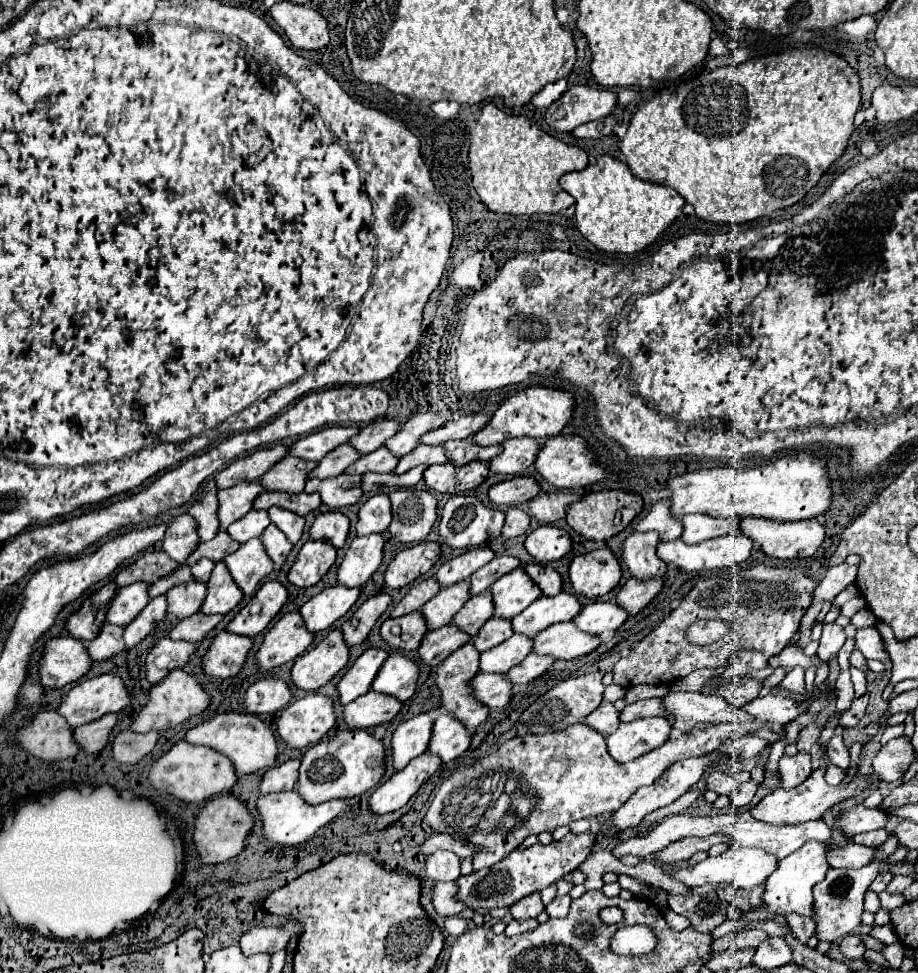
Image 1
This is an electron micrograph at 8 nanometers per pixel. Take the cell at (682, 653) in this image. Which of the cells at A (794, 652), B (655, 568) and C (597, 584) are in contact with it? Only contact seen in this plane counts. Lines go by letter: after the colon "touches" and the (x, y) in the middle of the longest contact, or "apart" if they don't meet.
A: touches (781, 651)
B: apart
C: apart

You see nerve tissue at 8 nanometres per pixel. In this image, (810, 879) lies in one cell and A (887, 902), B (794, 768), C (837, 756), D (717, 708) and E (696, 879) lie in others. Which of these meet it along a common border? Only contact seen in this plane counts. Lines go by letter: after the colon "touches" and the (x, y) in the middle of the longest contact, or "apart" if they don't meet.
A: apart
B: apart
C: apart
D: apart
E: touches (771, 873)

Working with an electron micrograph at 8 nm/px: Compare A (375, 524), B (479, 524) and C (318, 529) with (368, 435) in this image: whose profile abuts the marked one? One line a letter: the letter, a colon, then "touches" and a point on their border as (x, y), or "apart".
A: apart
B: apart
C: apart

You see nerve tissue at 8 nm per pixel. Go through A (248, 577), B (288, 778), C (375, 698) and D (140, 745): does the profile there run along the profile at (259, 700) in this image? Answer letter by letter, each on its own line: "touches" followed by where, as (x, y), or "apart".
A: apart
B: apart
C: apart
D: apart

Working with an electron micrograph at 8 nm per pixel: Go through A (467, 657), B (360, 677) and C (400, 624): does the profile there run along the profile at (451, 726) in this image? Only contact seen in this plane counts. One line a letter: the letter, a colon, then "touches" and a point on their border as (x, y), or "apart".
A: touches (458, 719)
B: apart
C: apart

